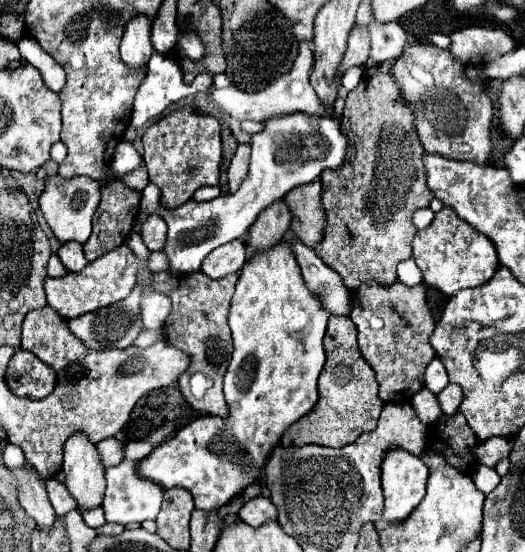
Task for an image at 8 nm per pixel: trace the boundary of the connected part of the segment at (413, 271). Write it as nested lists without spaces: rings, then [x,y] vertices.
[[[408,258],[398,264],[398,280],[406,286],[416,286],[422,282],[422,274],[420,274],[420,268],[416,266],[414,258]]]

